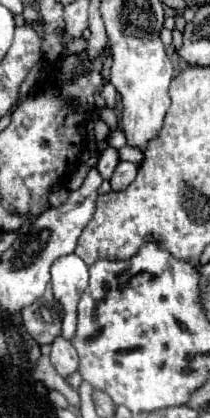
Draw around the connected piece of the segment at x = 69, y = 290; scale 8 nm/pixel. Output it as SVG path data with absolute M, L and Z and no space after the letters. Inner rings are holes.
M77 254L61 256L51 266L51 284L55 298L63 304L63 332L61 336L71 340L77 326L77 304L87 286L89 274L85 262Z

